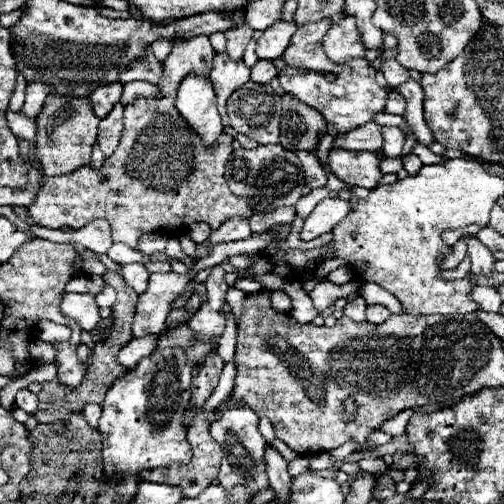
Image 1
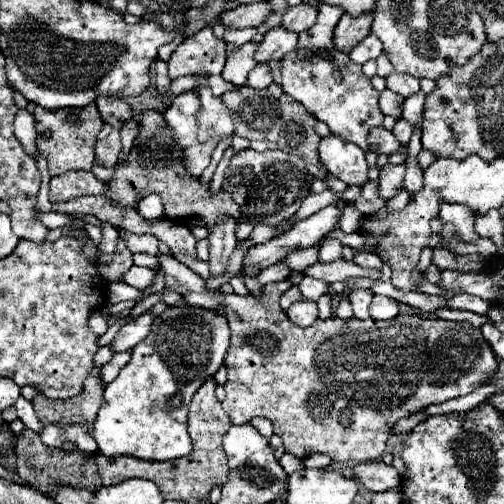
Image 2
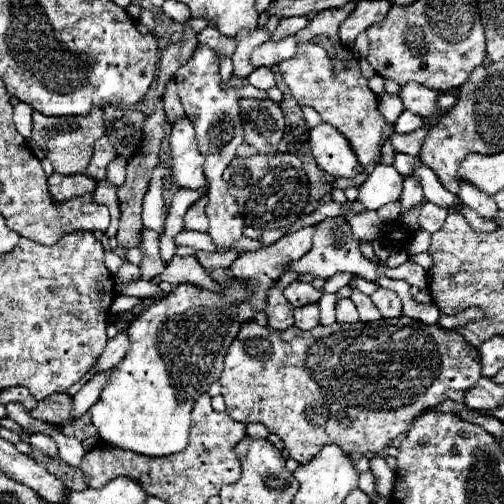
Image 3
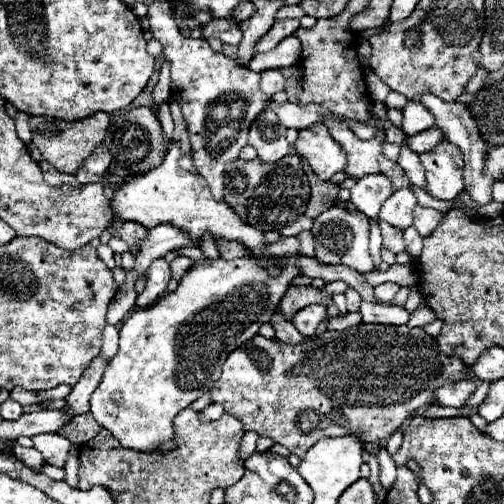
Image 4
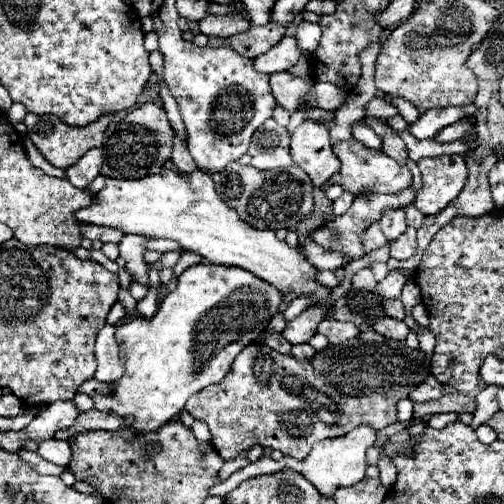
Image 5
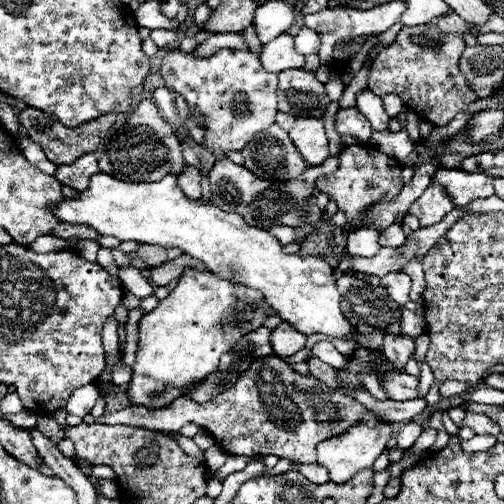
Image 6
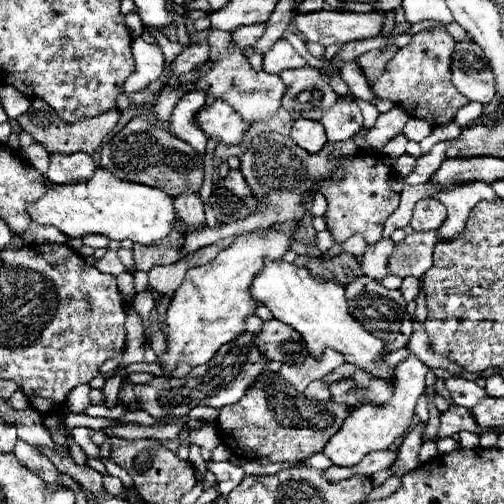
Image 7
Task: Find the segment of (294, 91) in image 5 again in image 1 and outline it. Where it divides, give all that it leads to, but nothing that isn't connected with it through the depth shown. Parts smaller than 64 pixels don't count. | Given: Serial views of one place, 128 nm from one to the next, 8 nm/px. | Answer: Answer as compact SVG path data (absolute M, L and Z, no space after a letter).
M258 60L256 66L252 68L252 80L258 84L268 84L272 78L278 76L278 68L274 66L272 60Z

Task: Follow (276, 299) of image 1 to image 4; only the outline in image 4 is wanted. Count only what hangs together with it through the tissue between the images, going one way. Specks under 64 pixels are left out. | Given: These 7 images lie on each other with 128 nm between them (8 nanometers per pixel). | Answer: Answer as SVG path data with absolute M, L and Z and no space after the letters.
M290 286L288 292L284 294L280 302L280 310L284 312L286 318L292 318L298 310L306 308L308 304L322 304L324 288L314 288L314 286Z

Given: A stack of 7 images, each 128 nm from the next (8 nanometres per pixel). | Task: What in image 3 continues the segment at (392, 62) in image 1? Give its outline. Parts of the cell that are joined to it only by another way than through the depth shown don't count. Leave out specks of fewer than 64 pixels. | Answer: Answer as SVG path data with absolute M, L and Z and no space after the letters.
M408 82L408 84L400 86L398 96L400 96L400 100L402 100L402 104L404 104L406 110L424 116L430 124L436 122L440 114L444 114L444 108L436 106L438 92L434 92L430 88L424 88L422 84Z

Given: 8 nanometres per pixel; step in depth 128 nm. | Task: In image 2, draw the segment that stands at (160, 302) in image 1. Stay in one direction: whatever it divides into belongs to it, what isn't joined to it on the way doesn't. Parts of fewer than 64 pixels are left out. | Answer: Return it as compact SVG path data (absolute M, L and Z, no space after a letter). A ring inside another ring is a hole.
M112 282L108 284L108 300L110 302L122 302L122 300L142 300L144 294L124 282ZM146 310L144 314L140 314L136 320L128 322L126 326L120 328L120 332L116 334L114 342L112 342L112 348L114 352L122 352L122 350L130 350L134 348L140 340L144 340L150 332L150 326L154 322L154 312L152 310Z

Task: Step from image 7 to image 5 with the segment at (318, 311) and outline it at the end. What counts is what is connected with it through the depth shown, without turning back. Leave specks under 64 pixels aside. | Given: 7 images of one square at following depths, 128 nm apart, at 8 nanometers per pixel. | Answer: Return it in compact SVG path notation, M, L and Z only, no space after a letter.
M168 160L158 174L150 174L142 180L116 180L106 178L106 186L98 192L98 204L92 204L84 210L76 212L76 218L80 222L98 224L98 226L112 226L112 228L124 228L128 234L142 234L150 238L168 238L178 242L184 250L192 250L204 256L210 264L232 264L250 270L252 274L260 276L262 280L270 282L284 294L290 292L292 298L300 294L312 294L312 304L322 304L322 300L328 298L330 290L326 286L320 286L316 282L318 270L304 258L296 248L290 248L286 242L278 240L272 230L256 230L244 220L238 218L236 210L232 210L214 190L214 182L208 174L202 174L200 170L194 170L190 174L178 174L172 166L172 160Z

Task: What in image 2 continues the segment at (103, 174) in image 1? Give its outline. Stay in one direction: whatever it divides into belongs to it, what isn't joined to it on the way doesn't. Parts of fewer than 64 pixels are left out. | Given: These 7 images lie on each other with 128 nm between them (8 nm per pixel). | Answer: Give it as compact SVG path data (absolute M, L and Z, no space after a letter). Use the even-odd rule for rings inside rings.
M206 26L194 36L184 38L174 50L168 62L168 76L176 80L180 76L200 76L200 74L220 74L226 60L226 42L218 40L212 34L212 28ZM144 110L140 114L138 136L134 140L134 146L130 148L124 162L114 166L114 176L110 182L104 184L92 172L84 172L84 170L60 174L50 182L50 202L56 204L80 196L104 196L110 198L120 208L138 210L138 204L144 196L158 194L164 204L164 218L168 220L186 222L190 218L202 218L208 230L222 220L240 220L242 218L240 206L232 200L230 192L222 188L216 194L212 194L210 184L200 182L186 170L182 156L184 156L182 148L174 140L172 128L166 124L164 114L156 110Z

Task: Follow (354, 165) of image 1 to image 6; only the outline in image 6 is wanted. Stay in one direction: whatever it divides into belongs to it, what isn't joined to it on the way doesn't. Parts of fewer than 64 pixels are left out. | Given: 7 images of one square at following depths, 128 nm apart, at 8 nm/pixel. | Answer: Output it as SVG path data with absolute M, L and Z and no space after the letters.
M298 118L290 128L290 140L310 166L318 166L330 156L328 136L320 118Z

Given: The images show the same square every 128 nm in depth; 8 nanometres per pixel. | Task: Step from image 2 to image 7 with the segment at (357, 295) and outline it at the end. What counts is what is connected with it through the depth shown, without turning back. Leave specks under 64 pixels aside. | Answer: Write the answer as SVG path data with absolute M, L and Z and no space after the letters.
M410 354L408 358L398 362L396 364L396 394L392 396L392 400L386 402L386 404L360 404L360 406L356 406L354 412L344 420L342 428L328 440L326 448L322 450L324 456L328 456L330 462L336 464L336 466L352 468L366 454L376 452L376 450L388 450L412 426L412 416L414 416L416 400L426 390L424 376L426 376L426 366L416 356Z

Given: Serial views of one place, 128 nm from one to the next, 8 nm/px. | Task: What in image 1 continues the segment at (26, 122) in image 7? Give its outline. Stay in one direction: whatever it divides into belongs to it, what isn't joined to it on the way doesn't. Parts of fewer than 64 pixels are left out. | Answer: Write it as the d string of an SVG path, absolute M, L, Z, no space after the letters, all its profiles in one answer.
M52 94L48 98L48 104L42 108L40 118L36 118L36 152L38 162L46 176L58 176L68 174L80 166L90 164L90 152L92 144L96 142L100 118L94 114L88 98L78 96L60 96Z

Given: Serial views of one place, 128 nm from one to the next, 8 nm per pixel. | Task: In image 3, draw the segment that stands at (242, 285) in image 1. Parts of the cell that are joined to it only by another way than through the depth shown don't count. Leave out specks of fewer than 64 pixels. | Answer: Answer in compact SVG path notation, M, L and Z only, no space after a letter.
M326 218L318 224L318 230L316 230L316 236L314 236L314 244L312 244L312 250L300 258L298 262L290 262L286 266L286 272L296 272L296 274L310 274L314 278L332 278L334 274L338 272L348 272L348 274L354 274L354 276L360 276L360 278L366 278L366 280L372 280L376 282L378 278L386 276L386 278L396 278L396 272L388 268L378 268L378 264L370 262L368 258L364 258L358 250L358 242L352 236L350 232L350 226L348 222L340 222L340 220L334 220L334 218Z

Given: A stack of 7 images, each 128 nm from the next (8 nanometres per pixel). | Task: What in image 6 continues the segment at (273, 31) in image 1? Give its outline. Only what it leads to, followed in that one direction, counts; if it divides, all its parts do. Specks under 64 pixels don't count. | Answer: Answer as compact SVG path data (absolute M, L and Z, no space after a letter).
M282 34L276 40L262 46L260 62L268 72L278 74L288 68L302 68L304 56L294 50L294 38L288 34Z

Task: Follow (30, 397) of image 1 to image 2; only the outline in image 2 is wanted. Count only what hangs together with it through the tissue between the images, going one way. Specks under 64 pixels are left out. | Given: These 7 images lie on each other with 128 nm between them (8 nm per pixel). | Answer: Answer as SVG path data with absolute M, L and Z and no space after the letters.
M18 398L16 400L16 412L18 412L18 418L26 424L26 428L34 430L34 432L42 432L44 430L44 424L40 424L40 420L36 420L36 414L34 414L34 408L32 408L32 402L26 400L26 398Z

